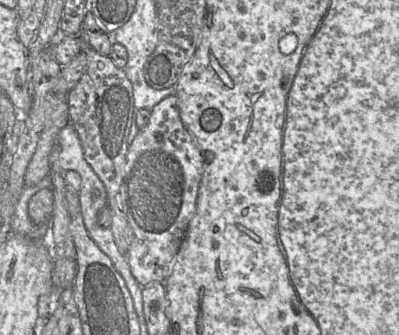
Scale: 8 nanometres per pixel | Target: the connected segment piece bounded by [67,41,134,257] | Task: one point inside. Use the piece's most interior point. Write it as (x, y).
(100, 106)

